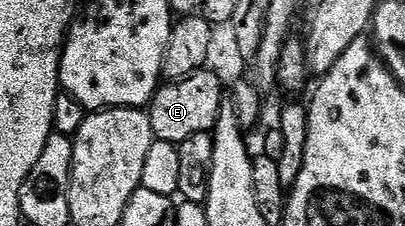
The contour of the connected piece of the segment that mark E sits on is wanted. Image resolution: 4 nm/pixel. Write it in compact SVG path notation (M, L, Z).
M207 68L198 69L196 73L190 73L180 81L167 81L160 84L146 110L147 118L151 120L151 130L155 140L179 145L193 135L210 134L225 102L223 90L225 90L223 81Z

